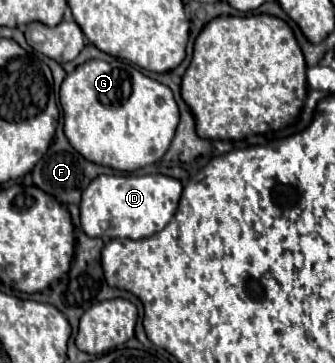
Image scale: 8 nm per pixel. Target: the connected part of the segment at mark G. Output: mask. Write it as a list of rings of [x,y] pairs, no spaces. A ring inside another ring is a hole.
[[[88,60],[60,86],[64,134],[90,162],[132,172],[158,162],[172,144],[178,126],[178,104],[172,90],[136,70],[126,60]]]

